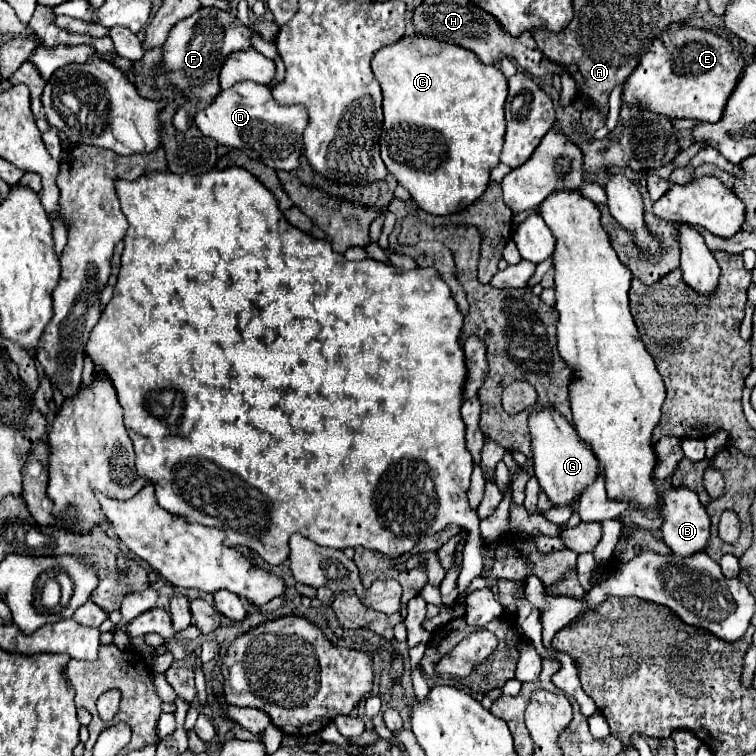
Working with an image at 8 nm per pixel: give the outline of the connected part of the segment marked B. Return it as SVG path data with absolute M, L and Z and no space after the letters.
M672 488L664 492L662 496L662 516L666 518L662 526L662 538L676 556L694 556L696 552L704 552L708 544L708 534L710 534L710 516L702 502L698 500L698 494L688 490L688 488Z

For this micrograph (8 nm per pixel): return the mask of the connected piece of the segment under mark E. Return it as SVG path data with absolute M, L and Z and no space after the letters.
M670 26L654 40L652 48L640 58L640 64L624 82L622 104L636 104L668 118L718 122L742 70L744 60L728 40L708 30Z

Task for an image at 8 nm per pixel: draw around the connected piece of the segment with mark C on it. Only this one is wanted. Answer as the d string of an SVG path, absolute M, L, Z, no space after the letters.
M404 36L402 40L398 40L392 46L380 48L376 52L376 56L372 58L372 72L376 76L376 80L380 82L382 94L384 94L384 124L382 124L382 134L380 134L380 152L382 152L382 160L388 168L388 172L398 180L400 186L404 186L412 200L416 202L416 206L428 214L434 216L446 216L458 210L468 208L470 204L474 204L486 190L488 182L490 182L490 170L494 166L500 164L500 152L502 152L502 144L504 144L504 132L506 132L506 124L504 124L504 102L506 102L506 94L508 94L508 84L504 74L500 72L500 68L496 66L486 66L482 64L472 52L460 48L460 46L452 46L452 44L444 44L438 42L434 38L424 38L424 36Z

